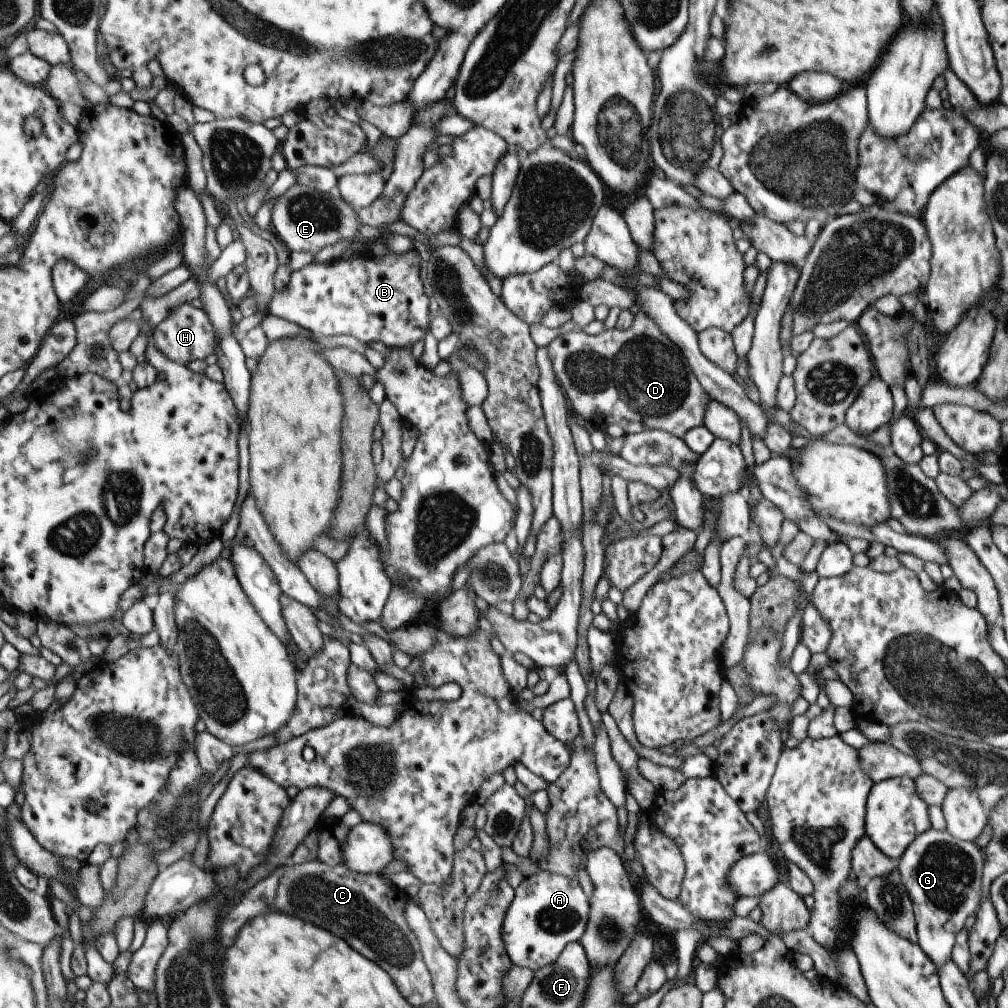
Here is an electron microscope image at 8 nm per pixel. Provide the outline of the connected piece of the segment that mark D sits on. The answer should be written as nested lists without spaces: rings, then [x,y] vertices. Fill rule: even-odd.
[[[641,310],[634,316],[632,325],[624,330],[605,329],[598,335],[587,335],[581,330],[571,330],[551,340],[546,349],[552,369],[567,400],[567,407],[576,416],[591,424],[618,424],[624,434],[647,429],[659,429],[680,438],[685,431],[702,424],[707,393],[694,377],[687,359],[658,326]]]

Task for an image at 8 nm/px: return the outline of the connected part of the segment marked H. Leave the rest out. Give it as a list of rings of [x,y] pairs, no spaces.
[[[191,301],[174,308],[170,315],[158,325],[153,327],[152,335],[157,341],[157,346],[173,361],[187,365],[191,360],[205,360],[207,356],[215,353],[216,328],[208,317],[208,312],[203,308],[195,308]]]

